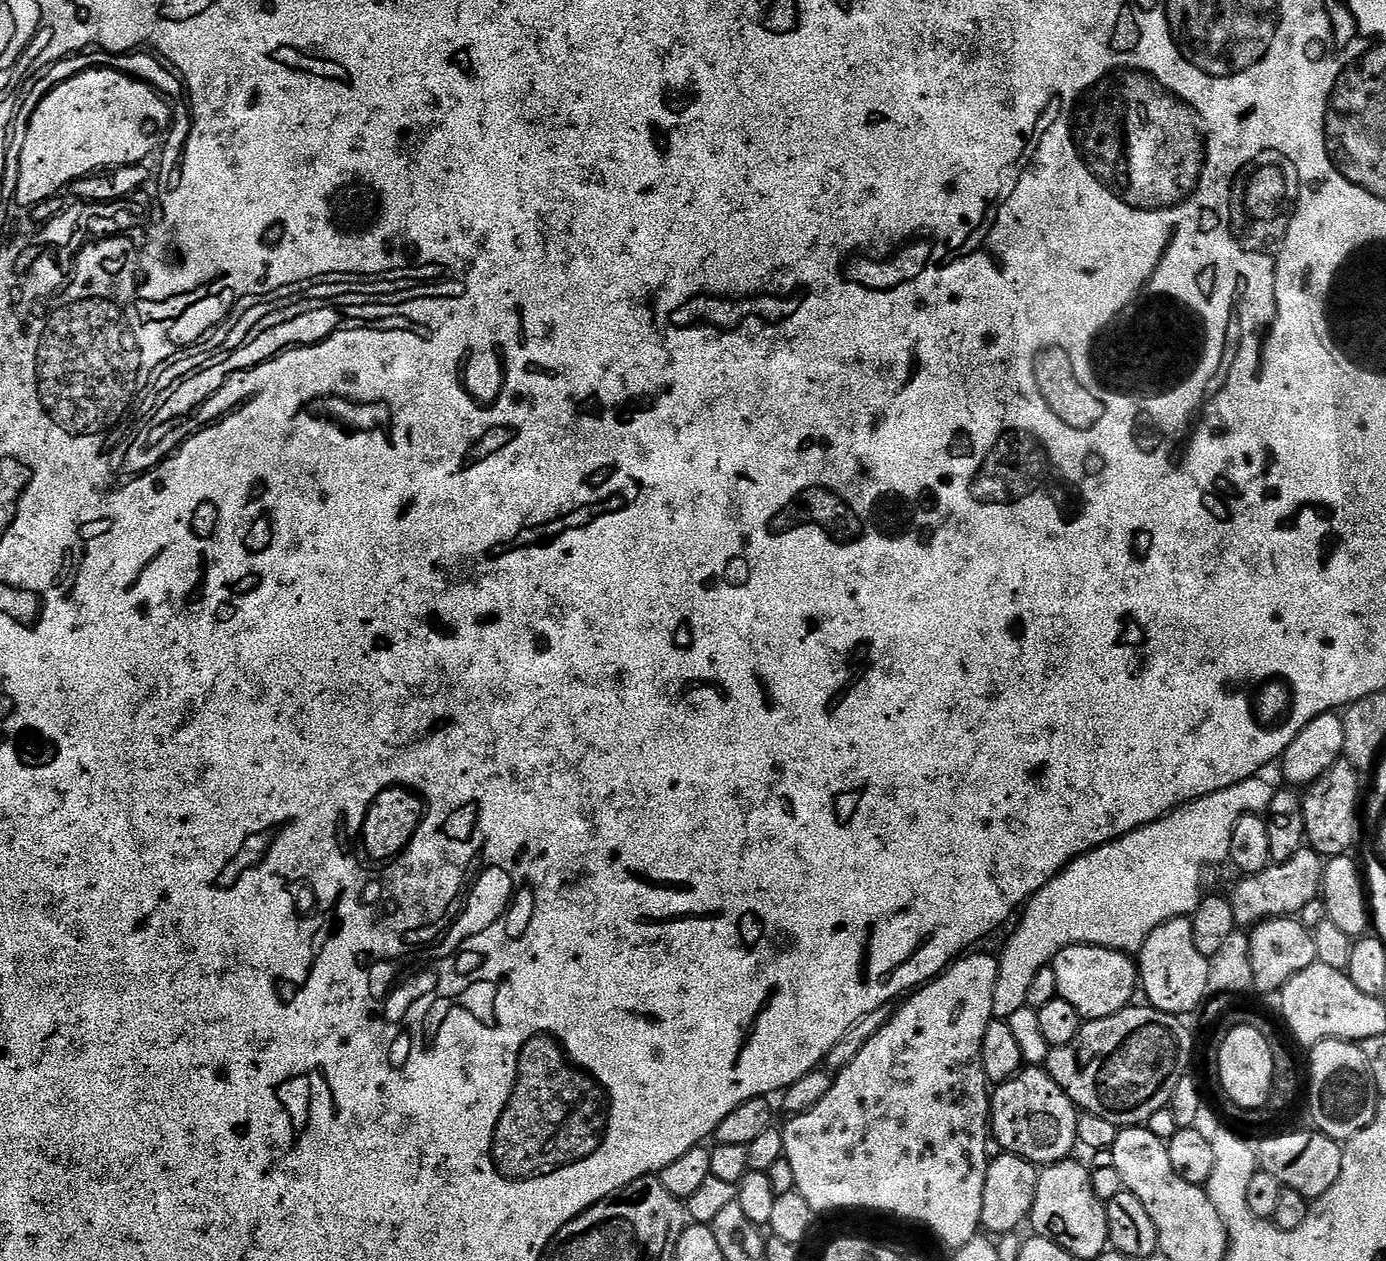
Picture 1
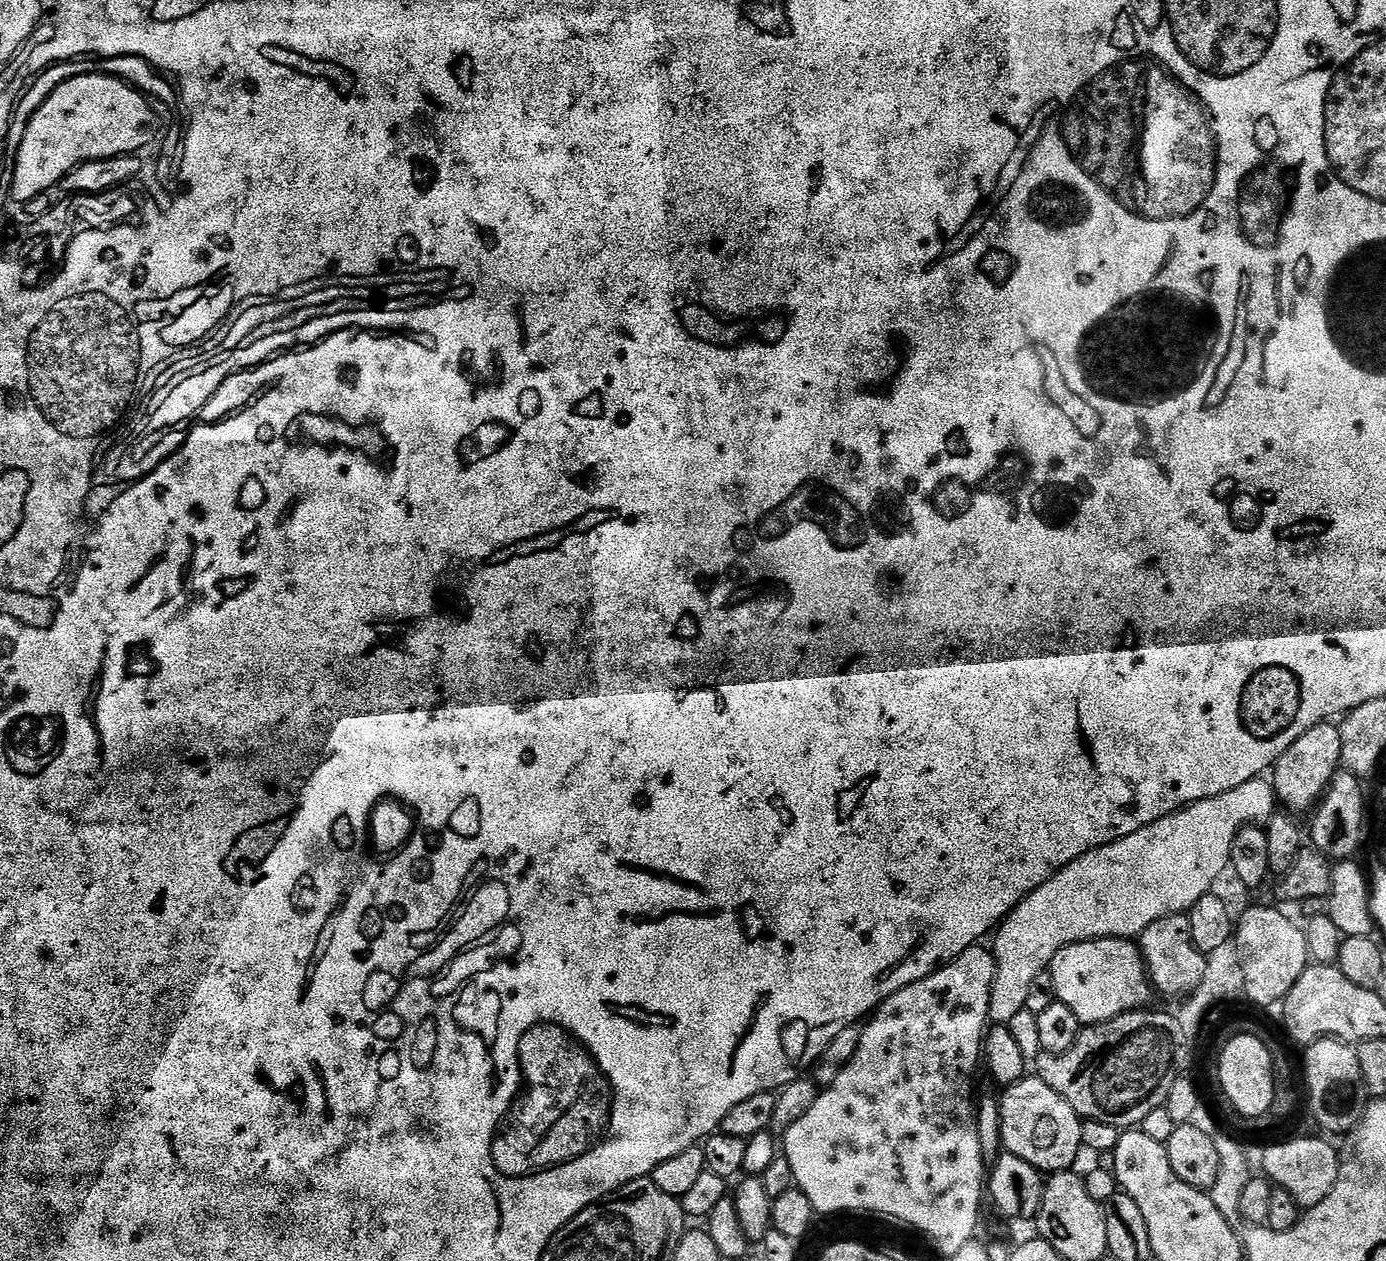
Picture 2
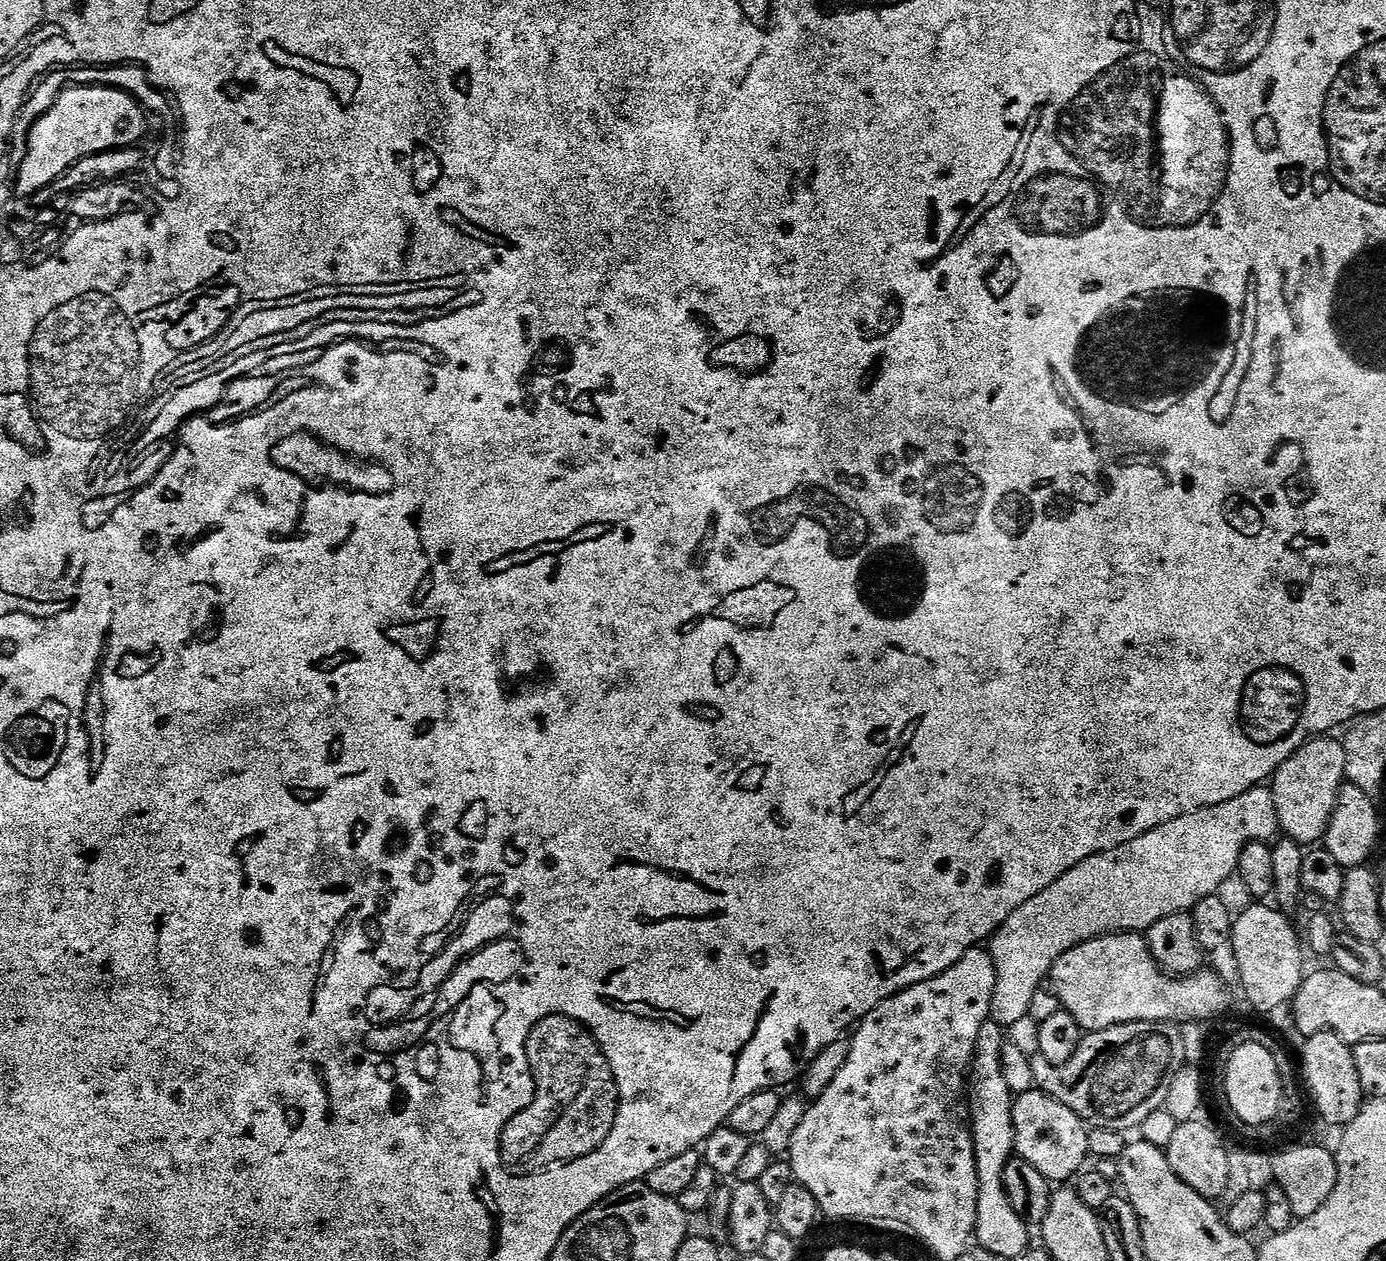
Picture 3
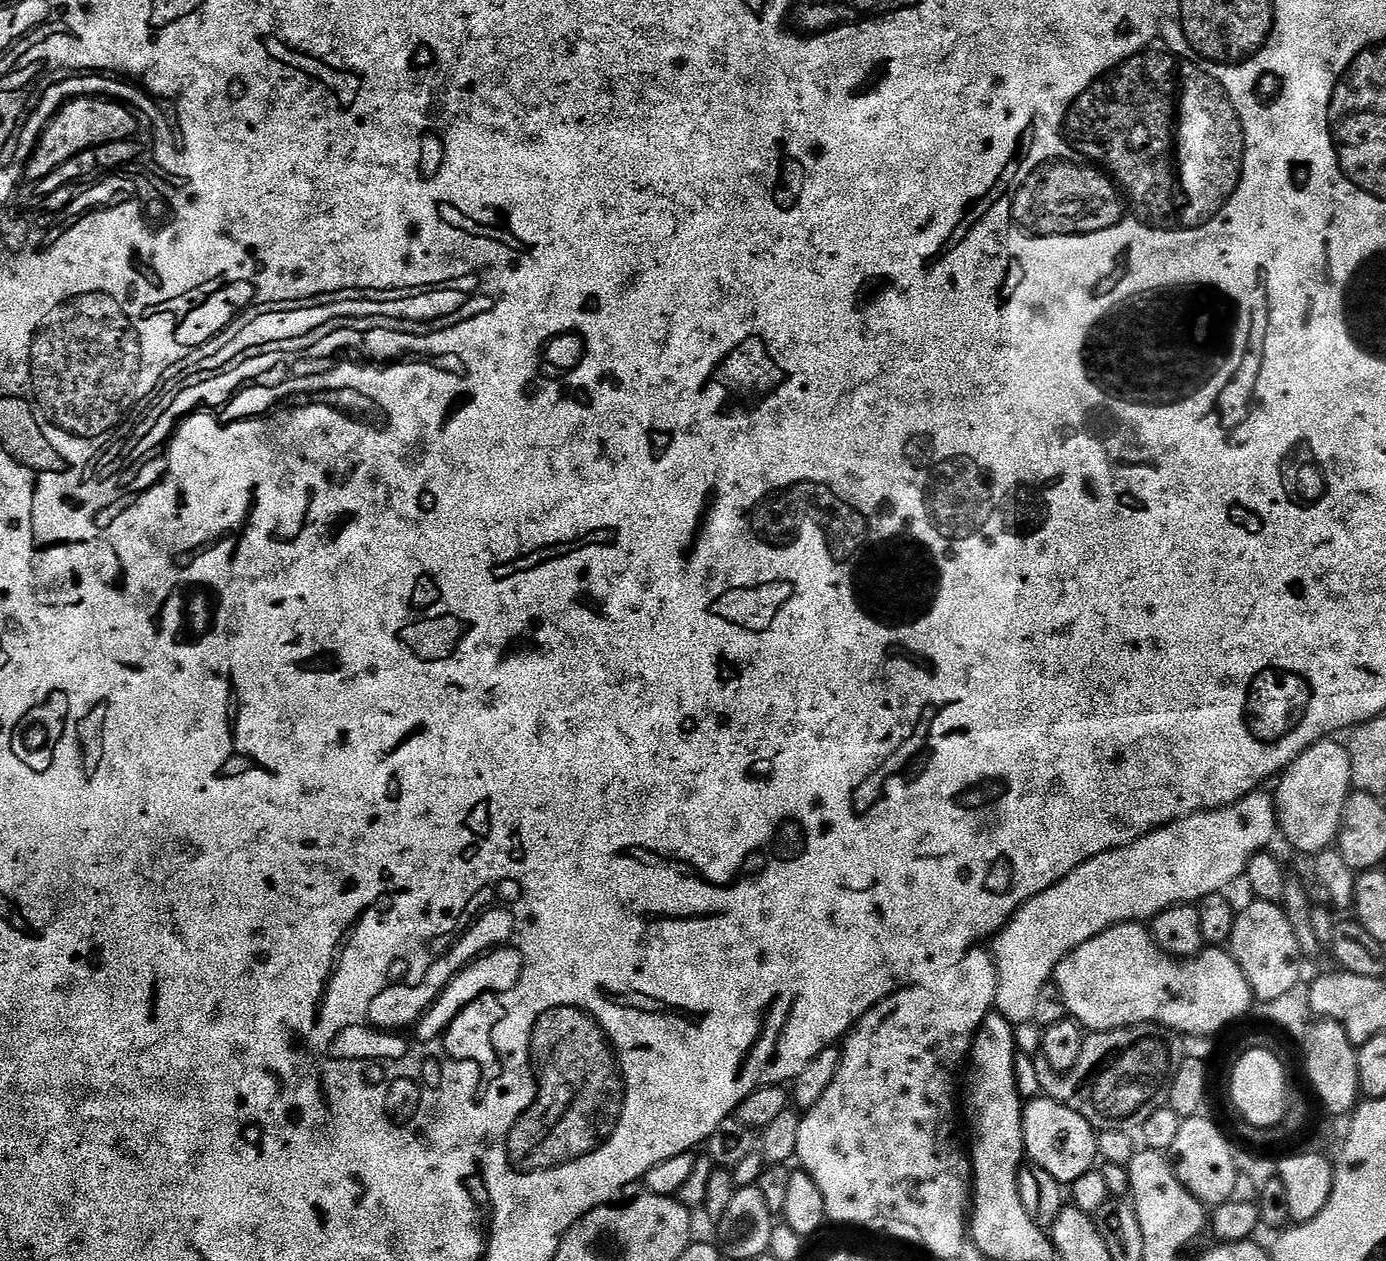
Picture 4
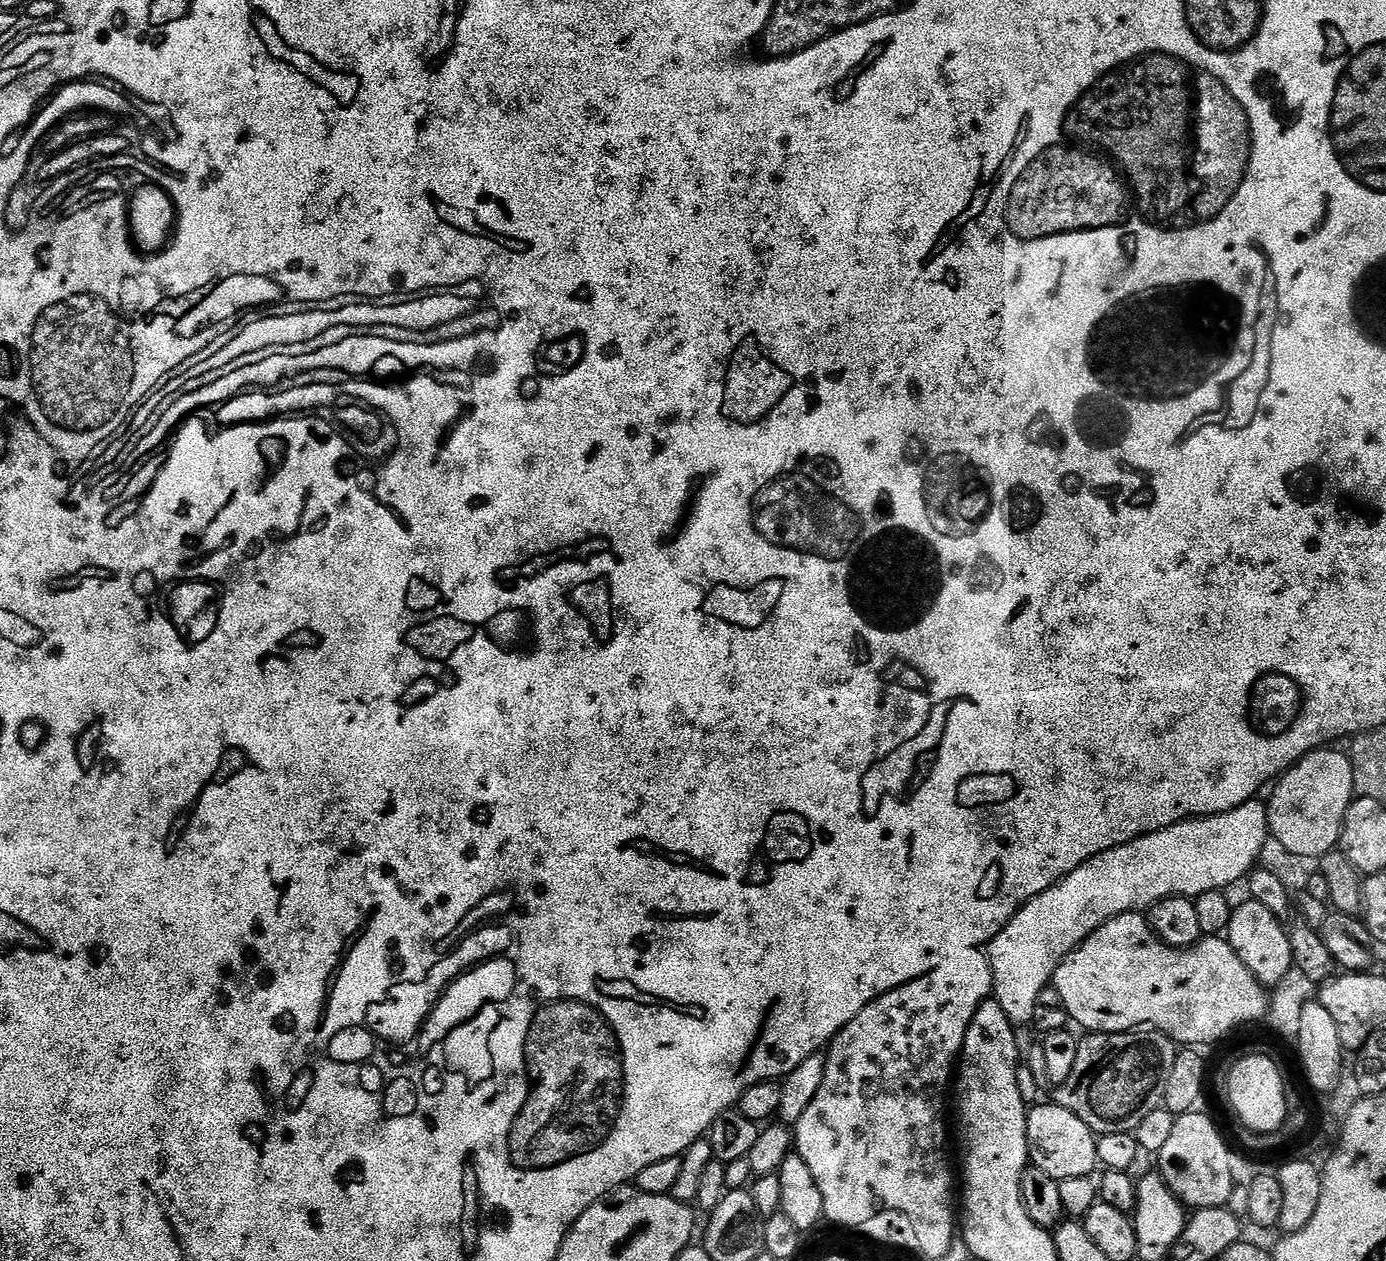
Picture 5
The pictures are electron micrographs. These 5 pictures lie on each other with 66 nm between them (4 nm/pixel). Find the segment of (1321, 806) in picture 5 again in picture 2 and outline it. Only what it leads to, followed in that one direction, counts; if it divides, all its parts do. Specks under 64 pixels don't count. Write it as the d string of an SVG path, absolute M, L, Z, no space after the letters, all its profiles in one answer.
M1329 722L1314 726L1314 730L1306 730L1282 758L1274 765L1270 772L1272 787L1276 790L1276 799L1289 813L1311 813L1324 798L1332 779L1336 777L1341 767L1342 734L1335 723Z

